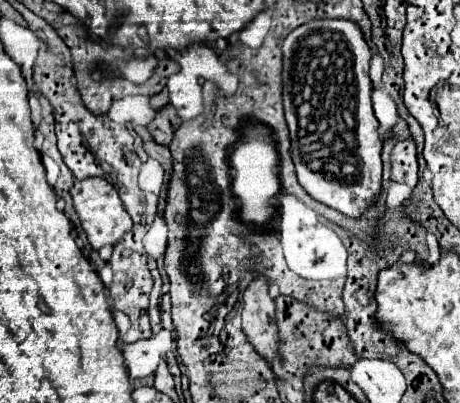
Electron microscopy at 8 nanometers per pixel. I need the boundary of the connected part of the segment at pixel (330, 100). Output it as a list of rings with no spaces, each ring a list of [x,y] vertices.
[[[311,19],[295,27],[281,45],[283,51],[283,105],[291,131],[291,159],[303,189],[317,201],[359,217],[381,191],[381,137],[379,121],[373,115],[369,45],[349,19]]]

